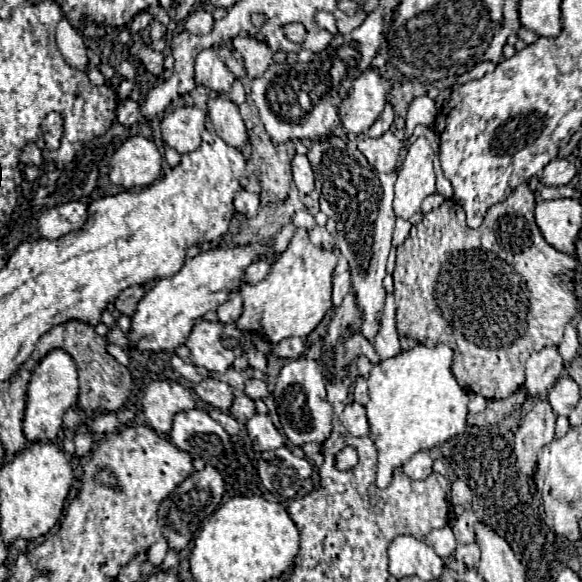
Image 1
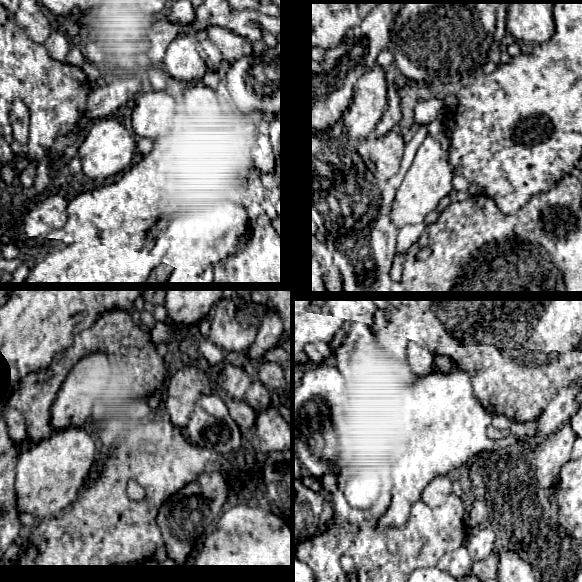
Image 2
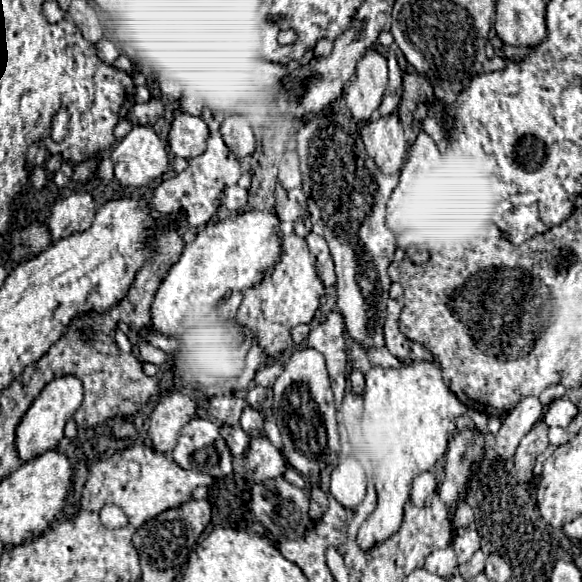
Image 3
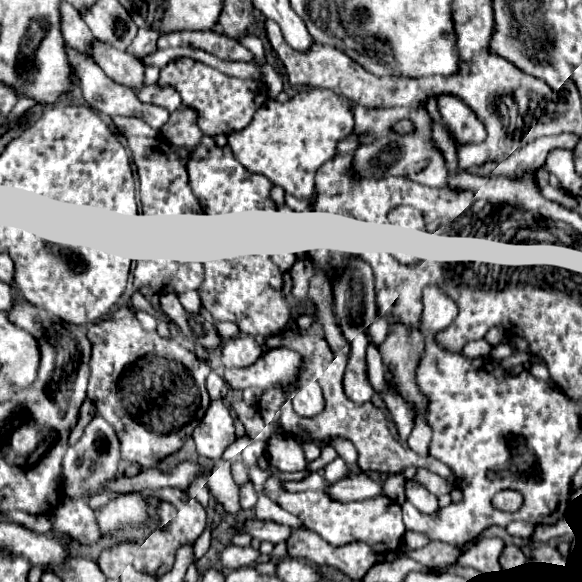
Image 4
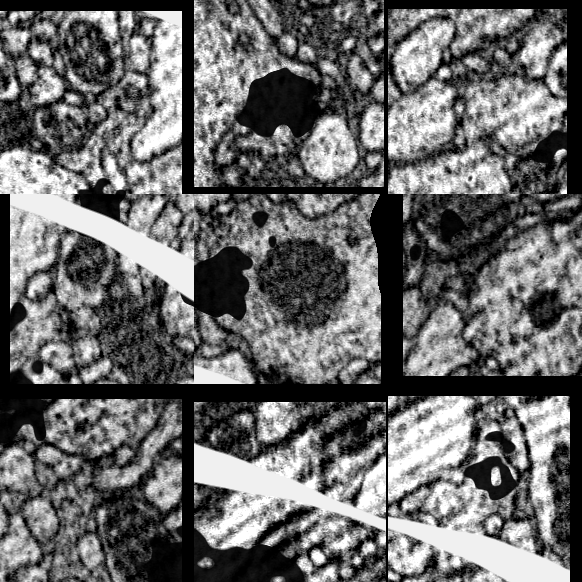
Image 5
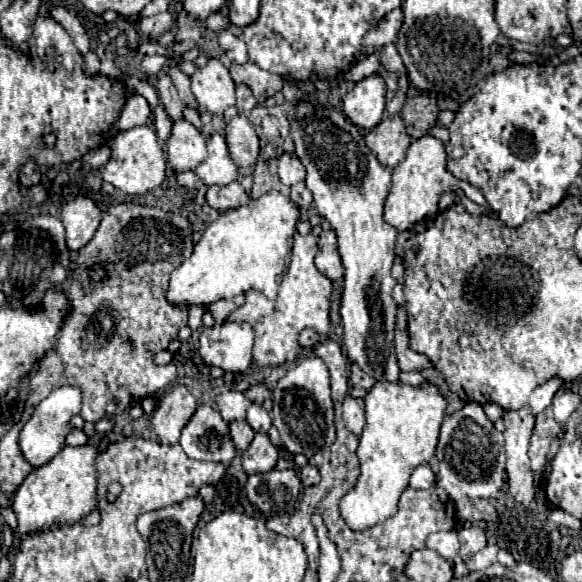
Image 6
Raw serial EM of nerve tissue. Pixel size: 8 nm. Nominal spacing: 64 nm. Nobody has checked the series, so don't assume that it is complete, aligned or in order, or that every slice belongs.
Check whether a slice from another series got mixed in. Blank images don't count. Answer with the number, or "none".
4

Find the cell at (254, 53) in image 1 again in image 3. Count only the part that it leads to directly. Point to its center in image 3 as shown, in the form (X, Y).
(267, 76)

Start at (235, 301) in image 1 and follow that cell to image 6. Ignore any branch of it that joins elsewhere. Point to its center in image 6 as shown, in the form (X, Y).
(221, 310)

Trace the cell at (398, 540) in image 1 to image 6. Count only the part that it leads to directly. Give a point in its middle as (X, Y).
(434, 573)

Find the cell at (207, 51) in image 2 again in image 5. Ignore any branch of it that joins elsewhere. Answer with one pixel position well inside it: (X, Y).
(44, 475)

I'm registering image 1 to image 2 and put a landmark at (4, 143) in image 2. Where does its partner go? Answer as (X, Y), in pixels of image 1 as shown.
(33, 151)

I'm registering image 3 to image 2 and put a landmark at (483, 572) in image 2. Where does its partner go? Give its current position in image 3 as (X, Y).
(466, 571)

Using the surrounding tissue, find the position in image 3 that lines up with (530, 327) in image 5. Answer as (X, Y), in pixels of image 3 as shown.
(515, 172)

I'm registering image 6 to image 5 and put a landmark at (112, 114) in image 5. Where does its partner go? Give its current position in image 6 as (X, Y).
(324, 478)

